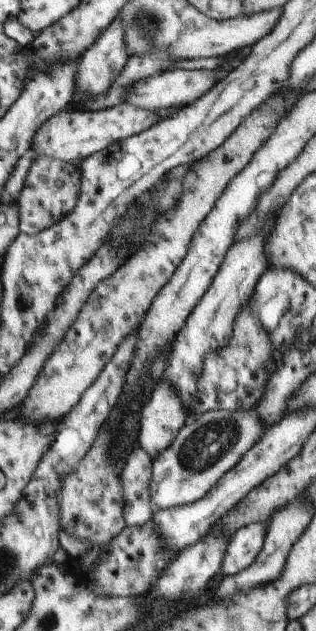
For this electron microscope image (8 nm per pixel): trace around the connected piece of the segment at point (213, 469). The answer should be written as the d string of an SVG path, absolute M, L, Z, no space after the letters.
M255 407L235 411L207 410L192 420L187 420L171 445L152 461L149 491L155 510L201 499L256 443L264 431Z

